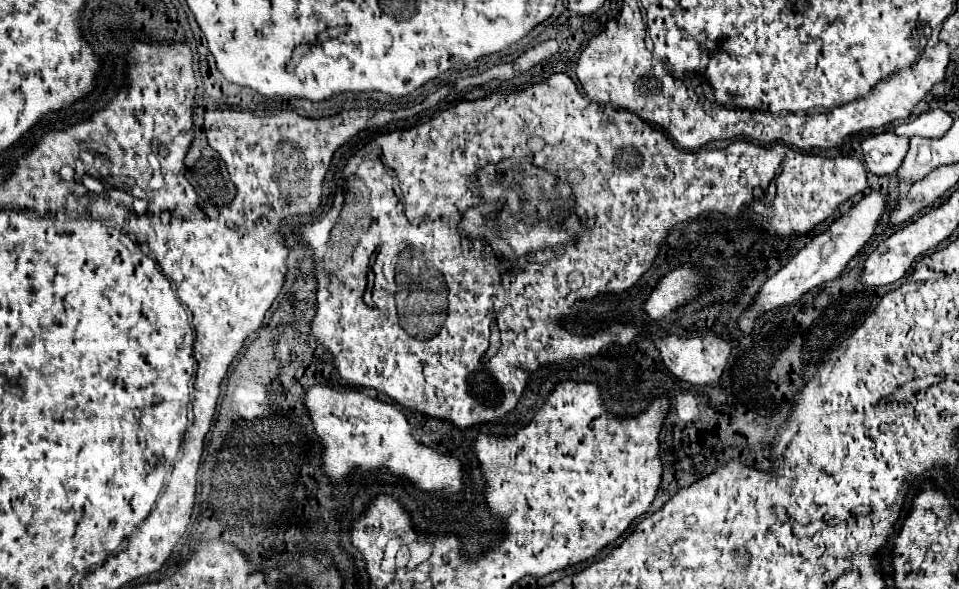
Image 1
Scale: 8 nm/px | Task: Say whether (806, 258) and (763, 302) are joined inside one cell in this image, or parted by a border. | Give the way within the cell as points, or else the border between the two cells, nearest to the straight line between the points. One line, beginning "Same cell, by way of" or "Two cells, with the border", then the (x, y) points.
Same cell, by way of (786, 275), (777, 291)

